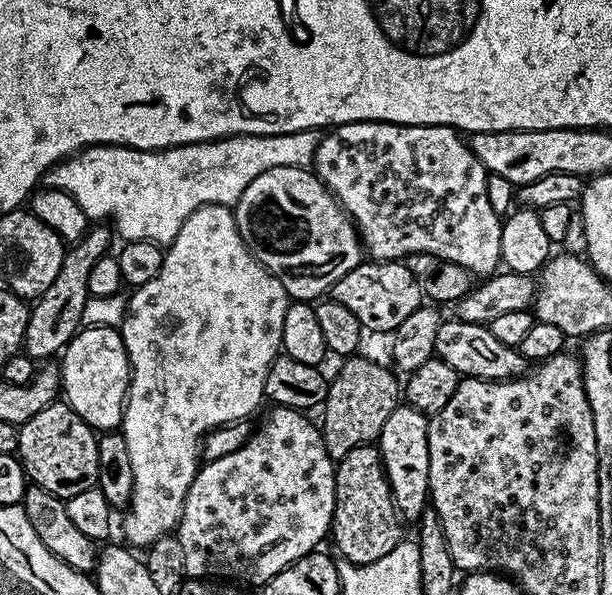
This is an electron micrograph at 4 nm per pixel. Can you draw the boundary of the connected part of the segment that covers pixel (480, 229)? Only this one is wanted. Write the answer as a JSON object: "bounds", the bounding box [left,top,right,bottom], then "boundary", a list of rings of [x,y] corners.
{"bounds":[313,122,503,278],"boundary":[[[346,122],[344,126],[336,126],[330,132],[324,133],[319,140],[319,147],[315,153],[313,163],[313,173],[318,176],[327,185],[327,189],[339,199],[340,206],[346,210],[355,229],[359,231],[359,237],[365,247],[366,253],[374,261],[390,262],[392,260],[406,259],[406,254],[432,254],[435,260],[461,264],[472,275],[485,278],[500,269],[501,259],[501,232],[503,231],[503,222],[501,215],[493,212],[493,204],[489,204],[489,188],[487,187],[488,172],[473,156],[470,145],[463,142],[450,126],[400,126],[398,122]]]}

